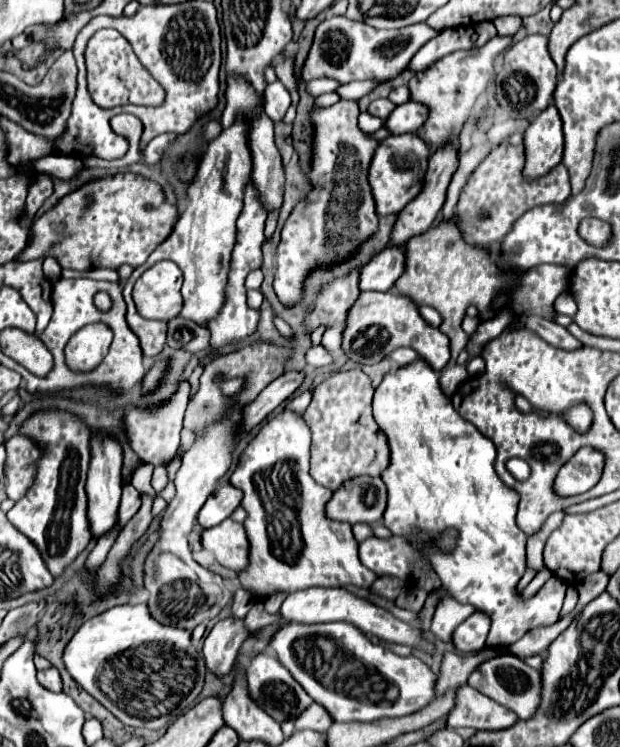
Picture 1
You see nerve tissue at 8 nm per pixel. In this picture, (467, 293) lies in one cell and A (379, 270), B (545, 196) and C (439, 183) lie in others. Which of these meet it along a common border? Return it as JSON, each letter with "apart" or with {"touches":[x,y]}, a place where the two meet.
{"A":{"touches":[403,268]},"B":{"touches":[468,241]},"C":{"touches":[419,234]}}

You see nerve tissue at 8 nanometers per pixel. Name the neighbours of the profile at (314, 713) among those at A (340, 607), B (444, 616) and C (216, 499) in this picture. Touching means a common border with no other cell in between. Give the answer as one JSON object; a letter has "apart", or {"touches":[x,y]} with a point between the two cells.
{"A":"apart","B":"apart","C":"apart"}

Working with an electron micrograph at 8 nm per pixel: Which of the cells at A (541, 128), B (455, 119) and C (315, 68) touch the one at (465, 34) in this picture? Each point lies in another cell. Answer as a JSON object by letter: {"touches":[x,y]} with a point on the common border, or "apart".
{"A":"apart","B":{"touches":[444,56]},"C":{"touches":[420,48]}}

